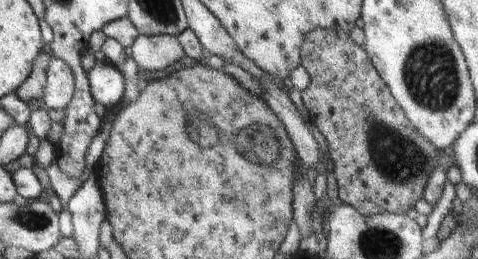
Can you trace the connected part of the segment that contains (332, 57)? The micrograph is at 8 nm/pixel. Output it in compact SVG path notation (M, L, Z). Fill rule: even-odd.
M322 28L307 33L300 48L300 64L311 80L309 86L301 91L302 100L311 116L310 122L319 128L328 142L330 169L338 182L341 202L355 207L362 215L406 215L422 198L427 179L439 164L439 151L413 128L365 49L350 34Z

